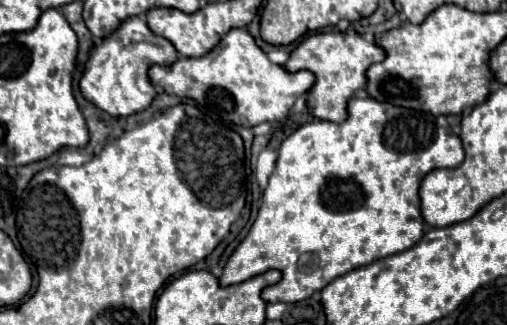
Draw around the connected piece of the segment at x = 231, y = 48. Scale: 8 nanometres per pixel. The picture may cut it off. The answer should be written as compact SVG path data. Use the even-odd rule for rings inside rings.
M232 28L208 54L200 58L178 58L172 66L150 66L150 82L164 88L168 94L196 100L200 106L214 108L222 120L252 128L260 122L276 122L288 116L296 98L306 94L316 76L312 72L286 72L272 64L268 56L256 46L248 30Z

